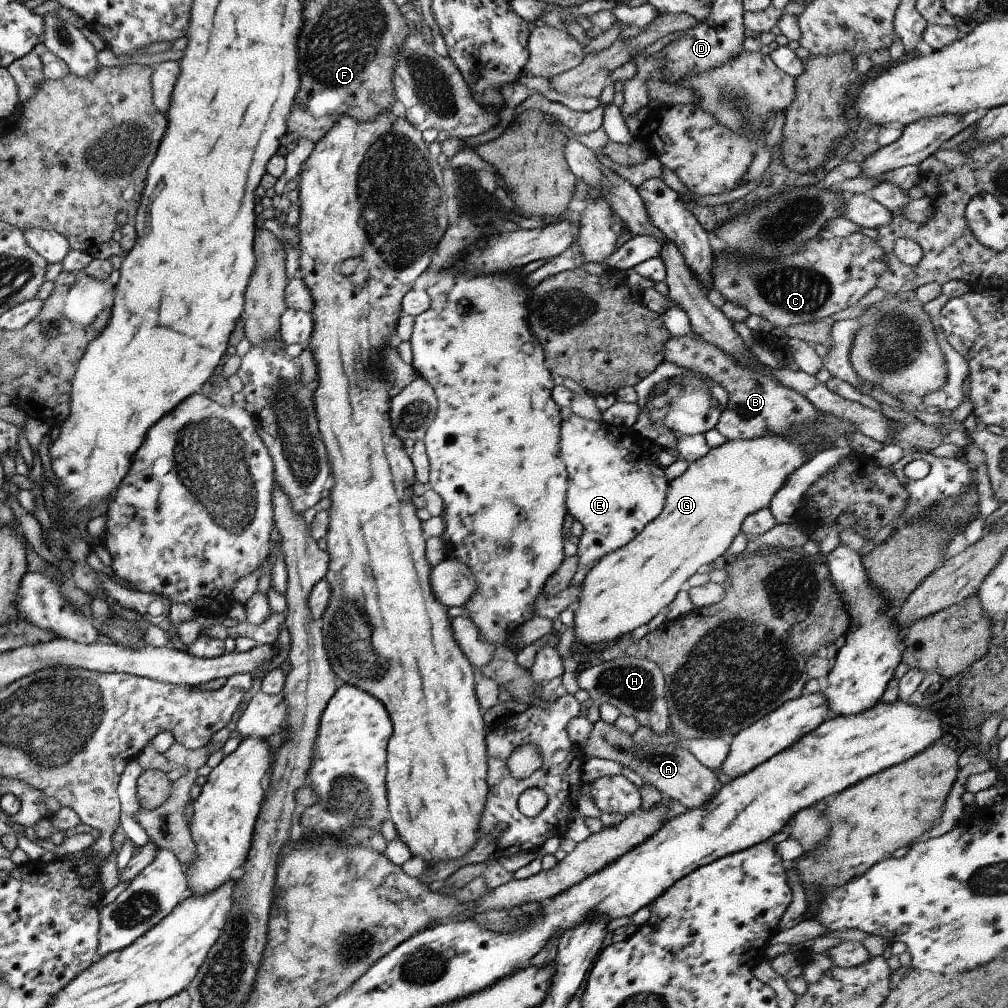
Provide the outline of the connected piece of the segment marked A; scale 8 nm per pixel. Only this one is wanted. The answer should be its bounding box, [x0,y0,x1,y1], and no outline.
[580,719,722,809]

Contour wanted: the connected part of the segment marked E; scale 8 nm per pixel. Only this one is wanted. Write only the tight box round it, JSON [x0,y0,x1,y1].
[557,413,668,586]

